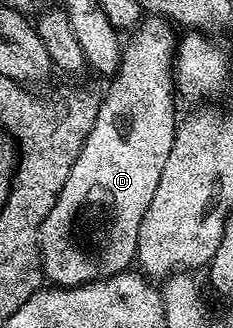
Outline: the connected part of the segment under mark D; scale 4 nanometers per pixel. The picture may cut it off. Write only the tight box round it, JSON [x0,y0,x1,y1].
[39,18,178,288]

